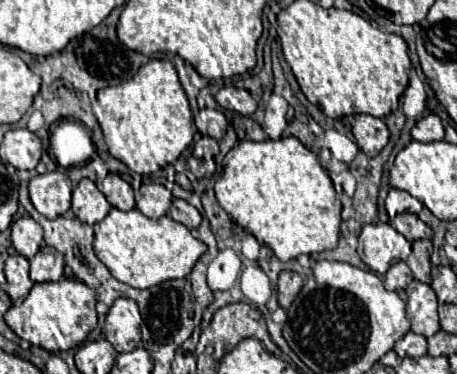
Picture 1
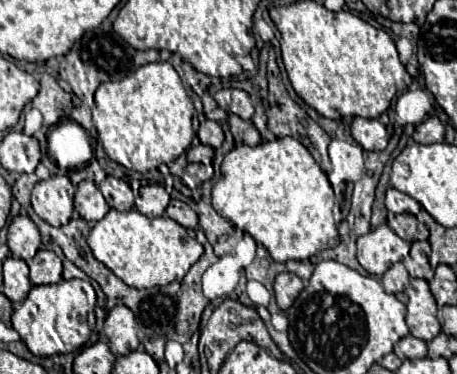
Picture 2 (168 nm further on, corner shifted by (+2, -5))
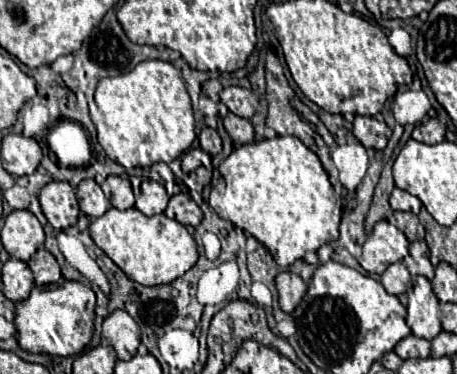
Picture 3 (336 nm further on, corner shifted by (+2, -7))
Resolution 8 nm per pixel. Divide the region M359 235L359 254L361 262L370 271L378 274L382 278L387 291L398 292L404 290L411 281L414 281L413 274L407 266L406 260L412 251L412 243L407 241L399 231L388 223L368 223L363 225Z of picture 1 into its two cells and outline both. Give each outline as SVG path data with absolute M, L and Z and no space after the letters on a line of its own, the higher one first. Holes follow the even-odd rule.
M388 223L363 225L359 235L361 262L370 271L382 277L399 261L406 261L412 251L412 243Z
M399 261L391 265L387 273L384 273L381 278L385 289L393 292L404 290L411 281L415 280L406 261Z

